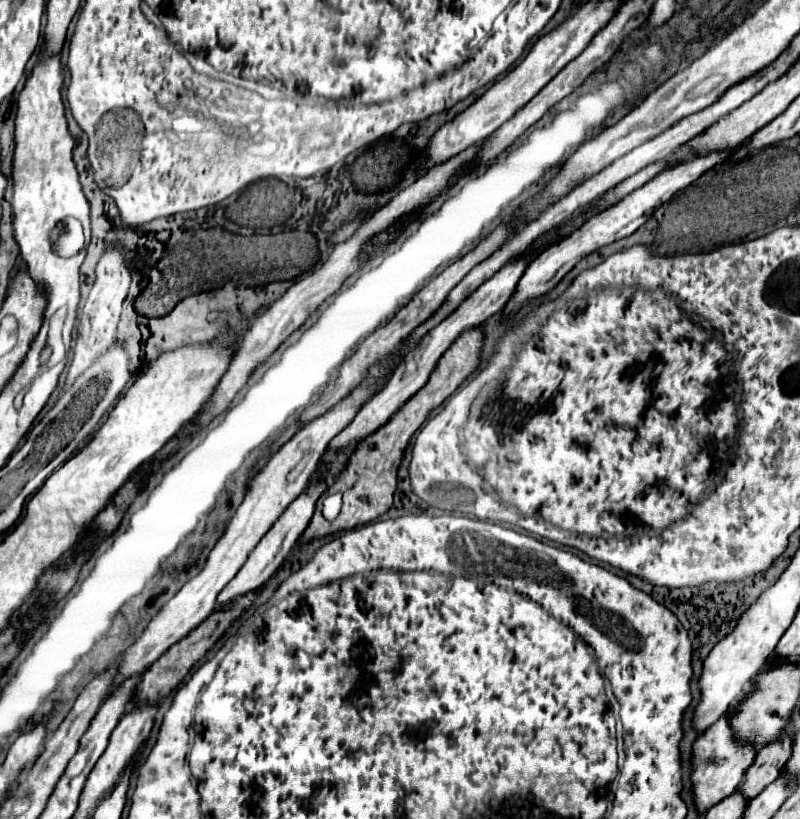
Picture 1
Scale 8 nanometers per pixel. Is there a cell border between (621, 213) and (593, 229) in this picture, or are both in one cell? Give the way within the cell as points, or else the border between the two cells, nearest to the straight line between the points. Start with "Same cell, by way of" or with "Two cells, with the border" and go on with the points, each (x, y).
Same cell, by way of (607, 218)

